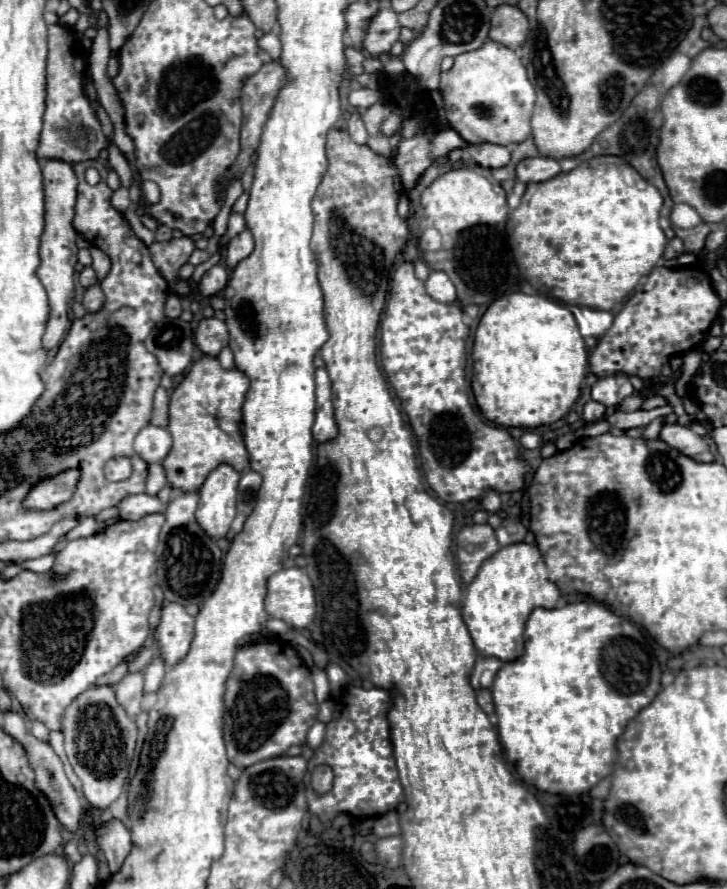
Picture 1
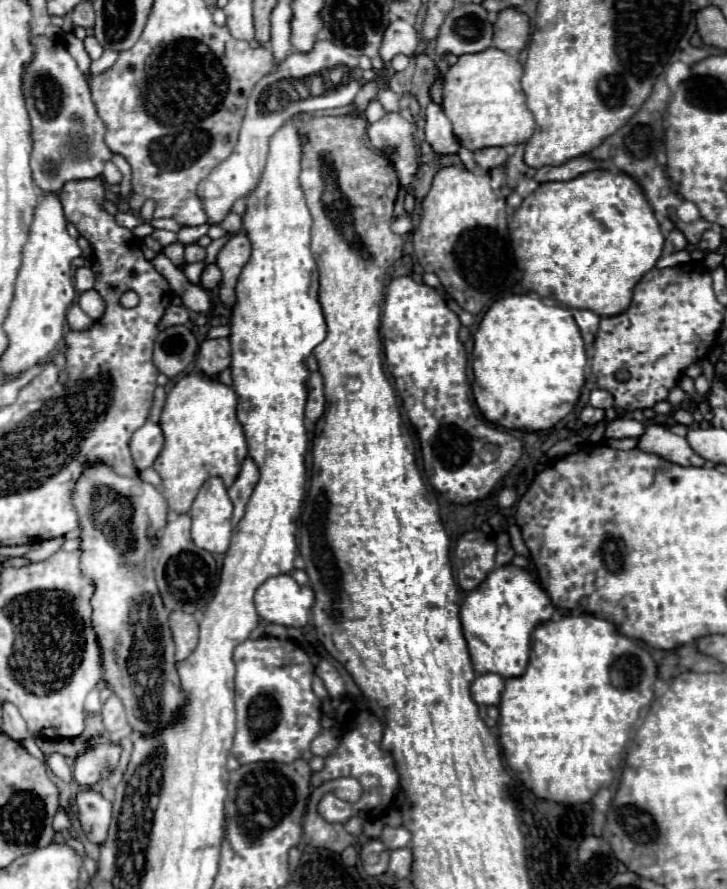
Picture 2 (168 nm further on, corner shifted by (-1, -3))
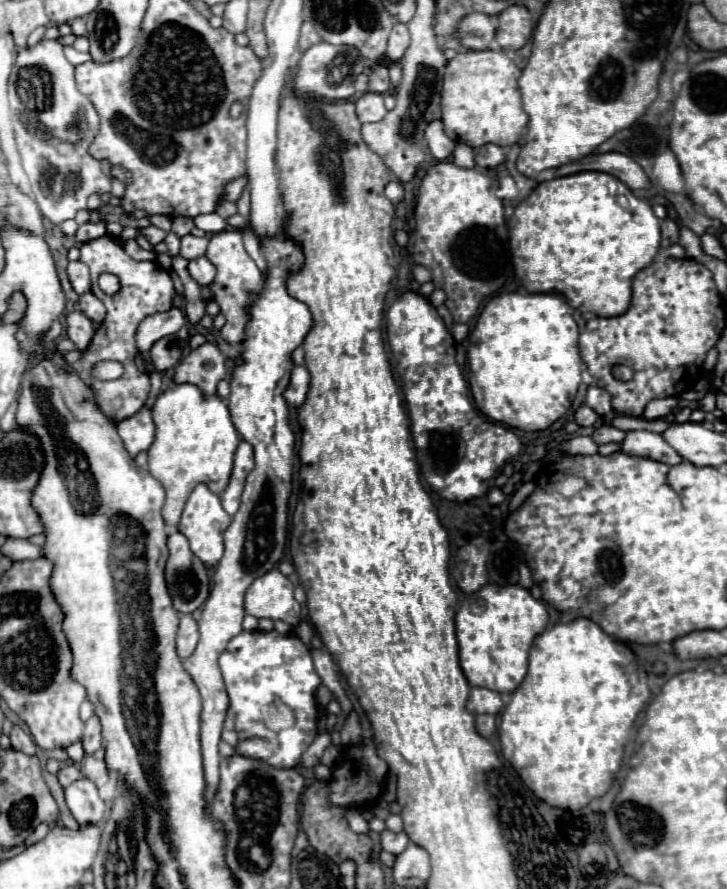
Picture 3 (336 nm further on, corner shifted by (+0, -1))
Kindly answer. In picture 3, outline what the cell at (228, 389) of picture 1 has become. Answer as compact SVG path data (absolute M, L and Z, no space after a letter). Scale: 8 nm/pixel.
M181 384L165 390L155 406L151 408L155 422L155 440L149 446L149 472L157 478L165 492L167 500L163 506L163 520L171 526L179 524L187 496L197 484L209 486L215 494L221 494L231 478L233 454L241 442L227 404L219 396L203 398L201 390L193 384Z

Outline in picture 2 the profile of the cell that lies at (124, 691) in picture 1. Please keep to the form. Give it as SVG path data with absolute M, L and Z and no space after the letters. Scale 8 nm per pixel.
M110 696L102 708L102 716L104 716L104 728L106 732L116 732L120 728L124 728L128 724L126 720L126 710L122 708L122 700L118 700L118 696Z

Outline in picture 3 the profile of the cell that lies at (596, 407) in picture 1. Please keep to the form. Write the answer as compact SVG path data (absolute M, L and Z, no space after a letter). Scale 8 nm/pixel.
M585 404L581 408L577 408L577 412L575 412L575 422L579 426L593 426L593 424L597 424L597 420L599 420L599 416Z

